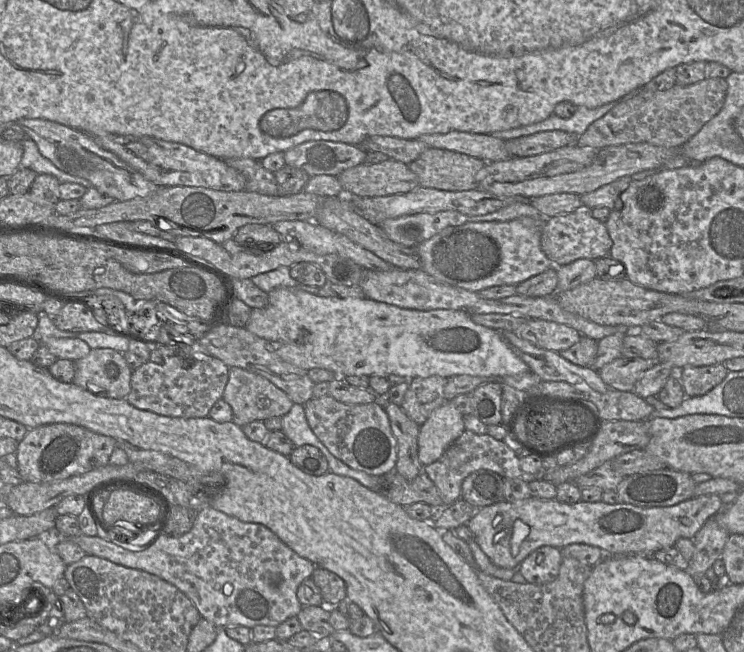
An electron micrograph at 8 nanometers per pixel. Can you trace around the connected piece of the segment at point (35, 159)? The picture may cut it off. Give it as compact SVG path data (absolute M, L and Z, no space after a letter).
M25 138L21 141L21 144L23 155L20 161L20 167L29 168L37 174L50 174L55 176L61 183L78 183L87 189L92 186L91 182L85 178L74 176L56 167L39 152L36 143L31 138Z

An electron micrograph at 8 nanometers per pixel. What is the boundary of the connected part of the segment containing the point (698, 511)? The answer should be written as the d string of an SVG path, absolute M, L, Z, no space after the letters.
M716 494L692 497L668 507L640 507L628 503L607 504L603 501L579 501L567 504L556 499L528 499L507 502L502 500L492 505L476 509L476 513L466 525L474 535L474 541L497 566L515 568L533 551L541 546L553 546L559 549L582 543L597 546L607 555L652 554L655 551L674 547L679 538L693 539L698 530L710 518L714 518L724 508L721 497Z

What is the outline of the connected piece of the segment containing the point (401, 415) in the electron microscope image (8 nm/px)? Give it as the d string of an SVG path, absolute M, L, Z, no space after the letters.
M390 401L382 403L397 441L395 471L405 479L413 480L423 471L423 466L418 458L420 426L410 419L400 406Z

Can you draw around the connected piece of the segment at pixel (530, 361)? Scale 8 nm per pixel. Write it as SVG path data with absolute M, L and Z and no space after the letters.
M509 330L499 331L502 339L537 374L542 381L565 381L586 384L591 389L605 393L610 388L592 367L582 367L563 358L558 352L535 346Z

